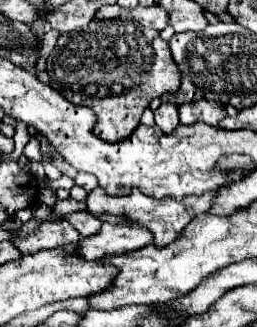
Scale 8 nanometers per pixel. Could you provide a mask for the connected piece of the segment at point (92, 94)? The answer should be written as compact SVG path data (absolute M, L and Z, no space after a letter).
M96 19L84 29L62 33L56 41L56 47L48 55L46 63L50 85L74 105L90 107L96 113L98 121L94 125L94 135L104 141L126 139L140 125L140 115L154 97L160 97L164 93L176 93L180 89L180 69L176 69L176 61L172 61L170 47L160 37L160 33L140 23L122 19L106 19L106 21Z

